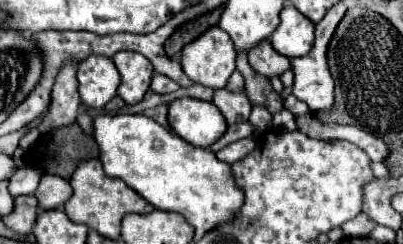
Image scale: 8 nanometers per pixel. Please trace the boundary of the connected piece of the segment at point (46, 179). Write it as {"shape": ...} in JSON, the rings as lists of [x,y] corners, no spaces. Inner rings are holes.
{"shape":[[[44,172],[34,196],[38,198],[38,208],[40,208],[40,210],[62,208],[64,202],[72,196],[72,186],[70,186],[70,182],[64,180],[62,176]]]}

